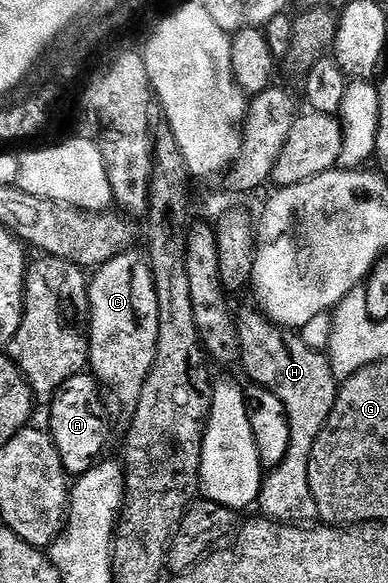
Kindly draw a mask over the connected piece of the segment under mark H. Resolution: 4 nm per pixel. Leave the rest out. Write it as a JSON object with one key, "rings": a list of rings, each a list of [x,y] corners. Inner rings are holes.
{"rings":[[[252,308],[243,310],[236,322],[241,342],[239,365],[245,368],[252,384],[261,385],[279,397],[290,423],[290,446],[286,457],[278,466],[268,470],[261,485],[260,512],[271,521],[313,523],[318,516],[309,478],[311,451],[335,408],[339,382],[324,352],[309,347],[300,332],[277,325],[260,308]]]}

